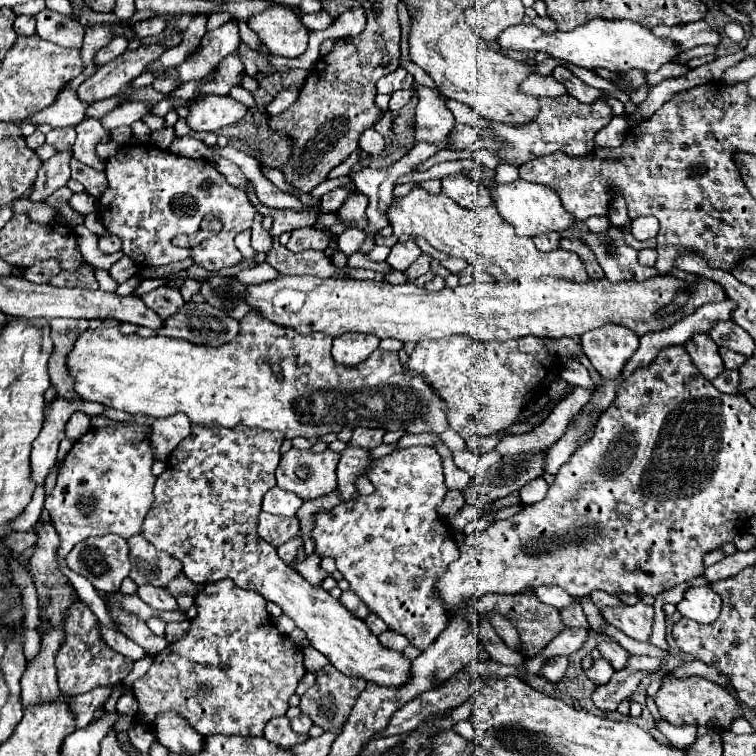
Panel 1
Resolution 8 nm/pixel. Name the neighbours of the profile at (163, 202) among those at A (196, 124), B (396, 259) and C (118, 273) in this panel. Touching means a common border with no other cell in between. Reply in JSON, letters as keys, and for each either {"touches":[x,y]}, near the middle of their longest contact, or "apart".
{"A":"apart","B":"apart","C":{"touches":[132,260]}}

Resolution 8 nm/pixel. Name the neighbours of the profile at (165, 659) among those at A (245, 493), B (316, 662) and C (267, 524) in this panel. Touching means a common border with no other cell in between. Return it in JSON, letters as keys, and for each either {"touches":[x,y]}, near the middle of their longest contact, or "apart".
{"A":{"touches":[239,586]},"B":{"touches":[302,659]},"C":"apart"}

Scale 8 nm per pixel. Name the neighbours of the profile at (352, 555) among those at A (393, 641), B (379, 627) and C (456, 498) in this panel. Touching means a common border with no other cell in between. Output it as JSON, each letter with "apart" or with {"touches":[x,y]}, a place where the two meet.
{"A":{"touches":[401,634]},"B":{"touches":[380,618]},"C":{"touches":[439,505]}}

